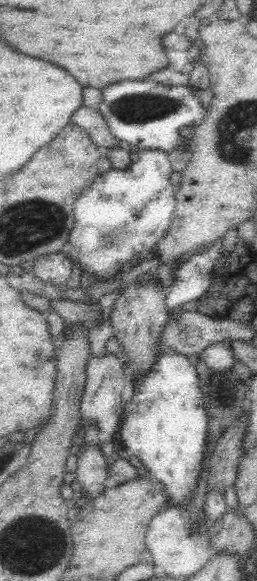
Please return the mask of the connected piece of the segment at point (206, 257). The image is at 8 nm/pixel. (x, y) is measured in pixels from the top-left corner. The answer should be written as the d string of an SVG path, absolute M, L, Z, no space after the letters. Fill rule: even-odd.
M220 236L211 248L195 253L177 267L175 280L166 290L165 306L168 311L197 300L207 292L211 286L211 272L222 252L222 238Z

